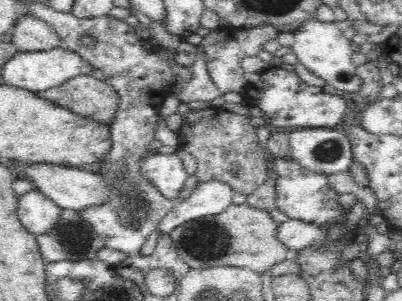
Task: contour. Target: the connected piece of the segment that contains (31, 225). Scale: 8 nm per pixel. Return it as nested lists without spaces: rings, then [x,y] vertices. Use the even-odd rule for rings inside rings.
[[[35,188],[18,197],[18,219],[34,236],[46,234],[56,224],[60,214],[61,209]]]

